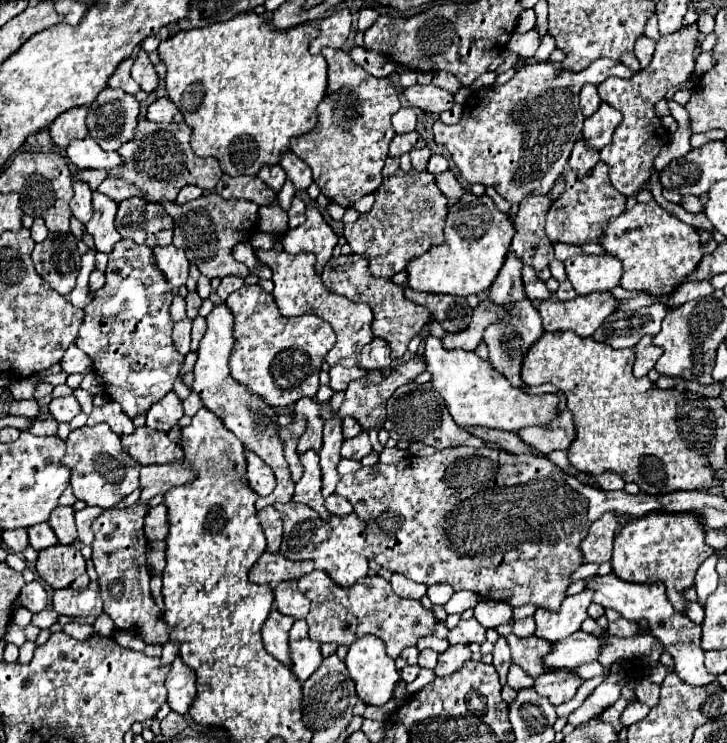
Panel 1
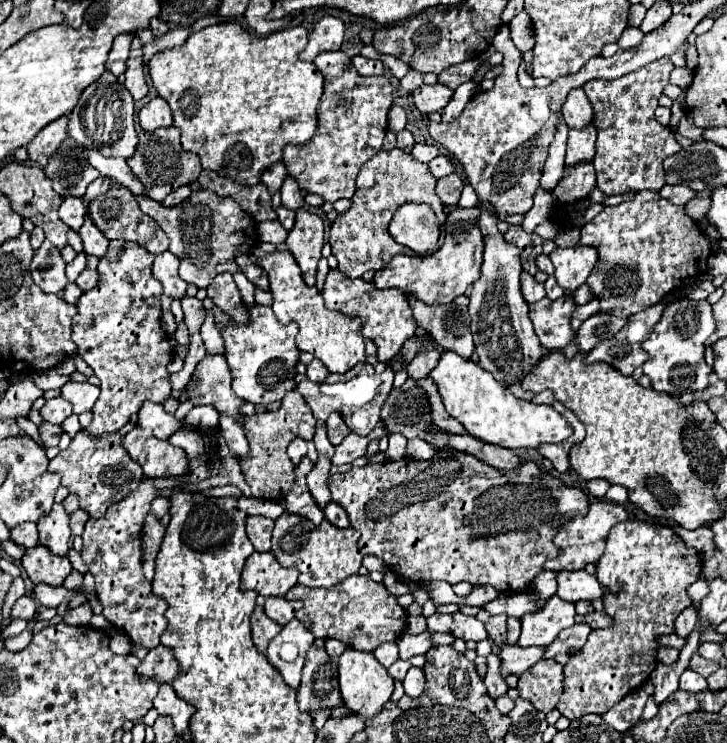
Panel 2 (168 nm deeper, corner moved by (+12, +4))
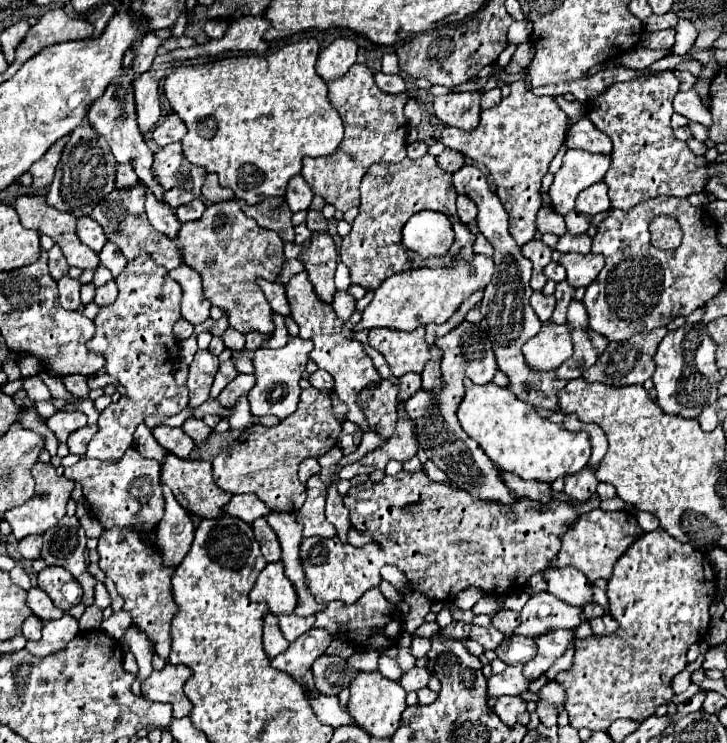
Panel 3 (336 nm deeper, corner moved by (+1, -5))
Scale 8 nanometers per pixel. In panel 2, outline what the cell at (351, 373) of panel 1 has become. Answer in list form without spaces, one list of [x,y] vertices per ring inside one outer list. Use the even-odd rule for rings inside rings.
[[[312,361],[308,367],[306,367],[306,377],[314,383],[324,383],[324,379],[328,377],[328,369],[320,363],[320,361]]]

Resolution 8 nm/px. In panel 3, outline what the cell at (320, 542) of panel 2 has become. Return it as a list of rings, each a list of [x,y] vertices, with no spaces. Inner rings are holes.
[[[337,536],[333,538],[303,538],[301,542],[301,568],[305,574],[305,584],[319,604],[331,600],[341,600],[345,604],[357,602],[369,588],[379,586],[381,566],[385,564],[383,550],[379,544],[371,542],[361,548],[343,544]]]

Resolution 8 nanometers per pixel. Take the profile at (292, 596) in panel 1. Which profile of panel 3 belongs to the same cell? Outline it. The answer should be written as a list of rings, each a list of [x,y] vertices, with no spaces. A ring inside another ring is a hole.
[[[297,614],[279,616],[281,632],[283,632],[283,636],[285,636],[289,642],[297,640],[303,632],[307,632],[307,628],[311,628],[313,622],[315,622],[315,616],[297,616]]]

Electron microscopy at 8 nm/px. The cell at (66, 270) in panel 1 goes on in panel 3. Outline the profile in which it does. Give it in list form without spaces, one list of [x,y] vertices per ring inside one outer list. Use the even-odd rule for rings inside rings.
[[[63,276],[61,280],[57,280],[59,286],[59,304],[67,310],[79,310],[81,300],[79,300],[79,280],[73,280],[69,276]]]

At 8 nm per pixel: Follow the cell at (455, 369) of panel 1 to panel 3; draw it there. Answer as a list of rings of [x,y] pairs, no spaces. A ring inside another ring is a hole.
[[[467,378],[457,418],[461,428],[479,442],[495,466],[525,480],[553,482],[557,476],[579,472],[591,456],[587,432],[569,432],[563,426],[541,418],[533,406],[521,402],[511,390],[493,382],[479,386]]]

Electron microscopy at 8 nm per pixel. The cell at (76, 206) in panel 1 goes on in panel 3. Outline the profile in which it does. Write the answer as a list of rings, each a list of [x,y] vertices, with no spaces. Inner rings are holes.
[[[91,216],[77,218],[77,236],[81,238],[83,244],[87,244],[95,252],[99,252],[103,248],[103,244],[107,242],[103,228]]]

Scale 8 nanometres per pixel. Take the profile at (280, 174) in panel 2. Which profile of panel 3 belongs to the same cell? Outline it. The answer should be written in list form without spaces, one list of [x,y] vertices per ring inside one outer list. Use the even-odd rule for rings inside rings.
[[[301,174],[289,180],[285,200],[287,200],[287,204],[289,204],[289,208],[291,208],[293,212],[297,212],[297,210],[307,210],[307,208],[309,208],[311,200],[313,200],[313,192],[311,192],[309,184],[303,180]]]

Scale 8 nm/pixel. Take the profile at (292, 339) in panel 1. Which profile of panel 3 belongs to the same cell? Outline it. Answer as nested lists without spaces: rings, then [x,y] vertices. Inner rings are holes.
[[[289,336],[287,344],[281,348],[257,348],[253,352],[253,366],[255,366],[253,374],[257,378],[257,384],[247,394],[253,416],[275,414],[279,420],[283,420],[295,412],[297,402],[299,402],[299,394],[301,394],[299,380],[303,376],[305,364],[309,362],[311,350],[313,350],[311,340],[303,340],[299,336]]]

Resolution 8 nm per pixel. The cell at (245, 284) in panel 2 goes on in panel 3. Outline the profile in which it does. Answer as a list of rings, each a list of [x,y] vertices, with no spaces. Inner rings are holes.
[[[273,314],[273,318],[275,318],[275,332],[273,332],[273,338],[267,342],[267,344],[263,344],[263,346],[267,346],[267,348],[279,348],[279,346],[285,346],[285,342],[287,342],[287,328],[285,328],[285,324],[283,324],[283,316],[279,316],[279,314]]]

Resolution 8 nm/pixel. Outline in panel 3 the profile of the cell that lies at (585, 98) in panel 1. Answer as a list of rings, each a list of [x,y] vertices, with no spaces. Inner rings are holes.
[[[583,114],[571,126],[571,132],[567,134],[565,144],[567,144],[567,148],[579,148],[579,150],[587,150],[587,152],[611,154],[611,140],[591,124],[587,114]]]

